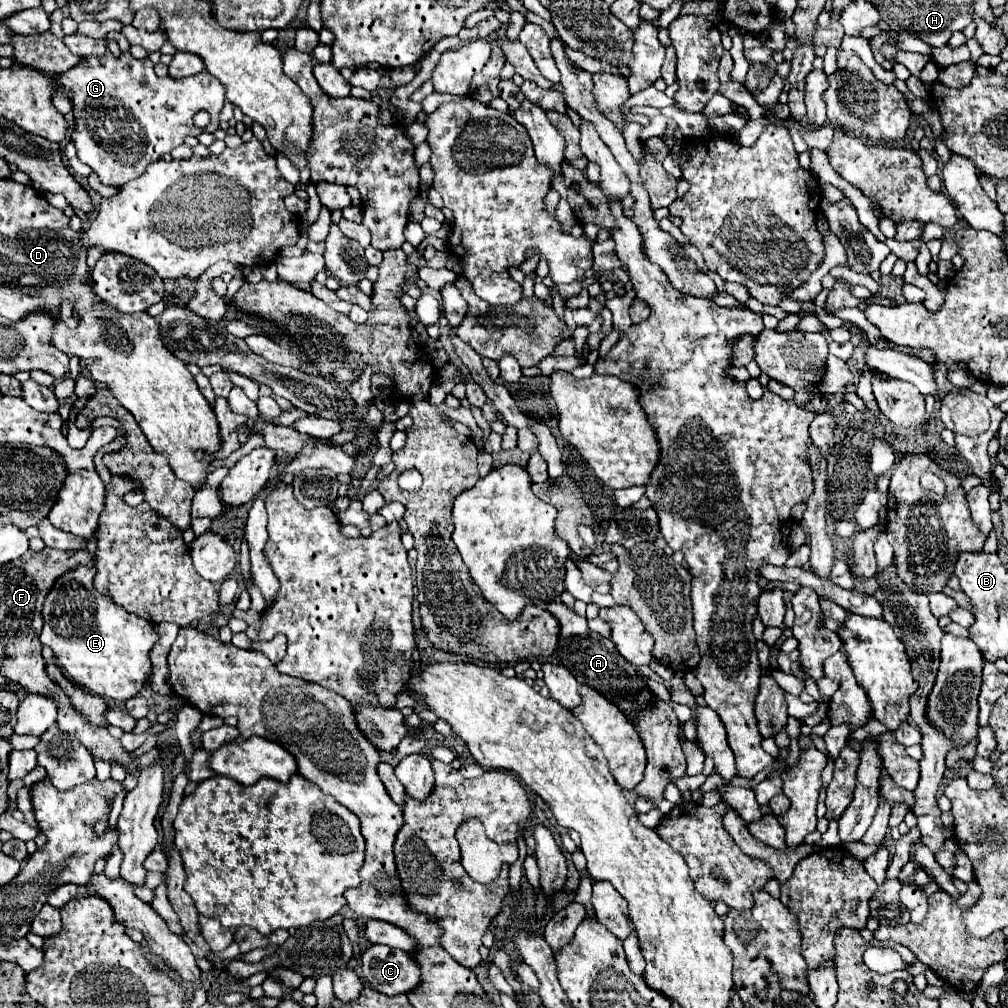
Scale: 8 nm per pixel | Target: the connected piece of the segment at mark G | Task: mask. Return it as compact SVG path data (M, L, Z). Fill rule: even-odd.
M110 51L104 53L104 55L86 57L86 61L82 61L82 65L78 65L76 69L70 69L70 73L62 73L62 75L54 77L54 87L56 87L56 93L68 93L68 97L70 97L70 101L72 101L74 121L76 121L74 131L72 131L72 141L74 141L74 145L76 145L78 159L80 159L82 163L90 165L92 171L98 173L98 177L100 177L100 181L102 181L104 185L114 185L114 187L120 187L120 185L124 185L124 183L128 183L128 181L140 177L140 175L144 173L144 169L146 169L150 163L158 161L164 153L170 153L174 147L182 145L182 143L184 143L184 137L188 137L188 135L200 135L200 133L204 132L206 129L207 132L214 133L219 128L220 121L218 121L218 115L220 115L220 111L222 111L224 106L224 101L226 101L226 89L224 89L224 85L220 85L220 81L218 81L216 77L212 77L210 73L200 71L198 75L184 77L184 79L158 77L158 75L154 73L154 63L152 63L150 59L134 59L134 57L130 55L130 51L120 53L120 57L114 57ZM198 111L208 111L208 113L210 113L210 123L206 128L201 129L194 125L194 119L192 119L192 117L194 117Z

